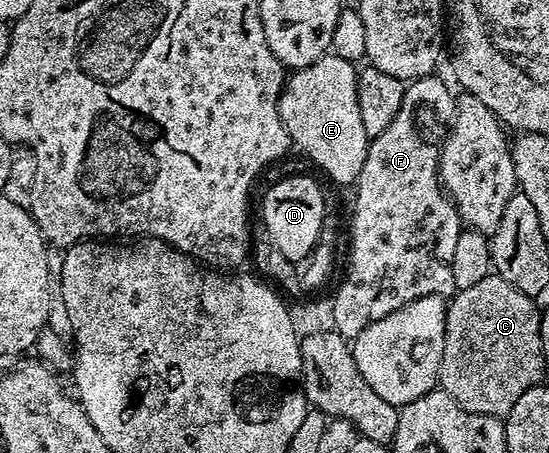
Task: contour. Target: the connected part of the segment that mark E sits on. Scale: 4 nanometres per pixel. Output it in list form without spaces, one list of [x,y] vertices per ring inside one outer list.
[[[333,53],[322,55],[313,65],[300,67],[295,75],[286,82],[285,90],[280,96],[282,121],[291,134],[292,144],[300,147],[329,178],[335,183],[354,184],[365,165],[369,137],[365,133],[365,125],[361,125],[361,109],[357,103],[356,64],[345,61],[345,57],[337,57]]]

